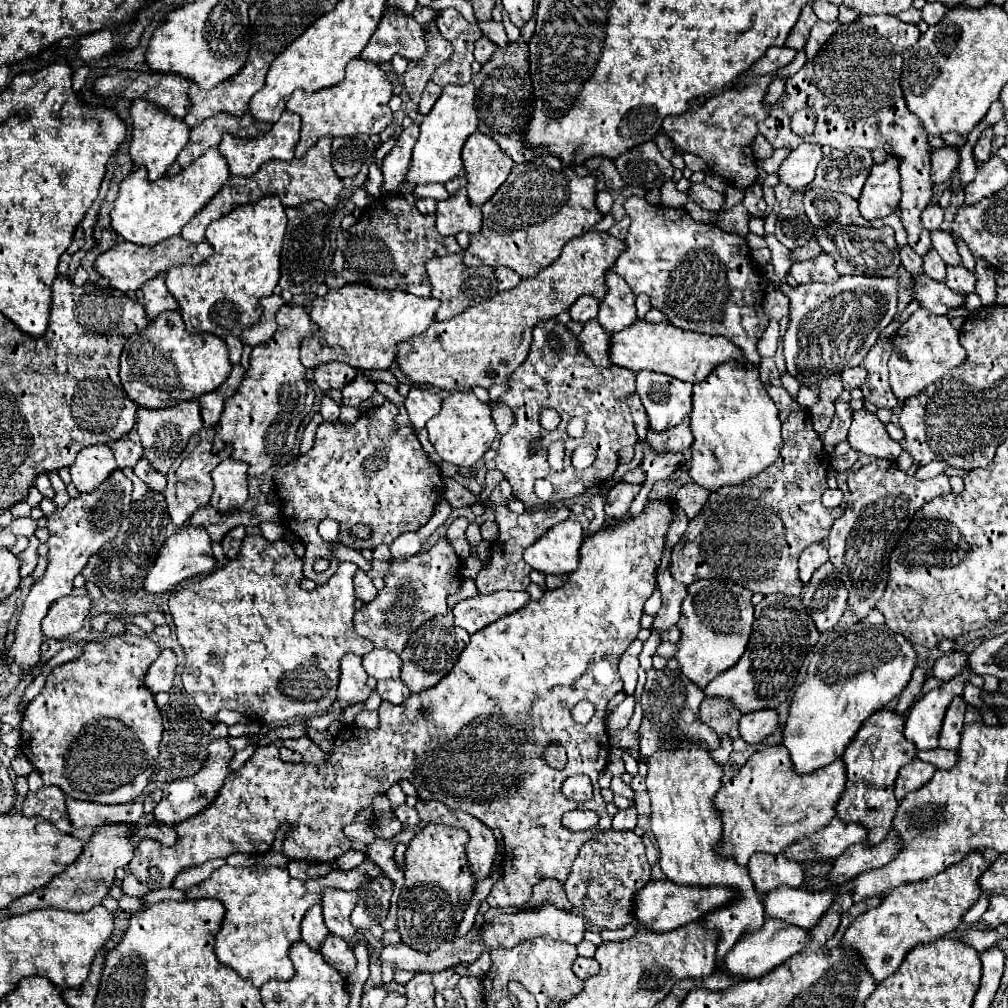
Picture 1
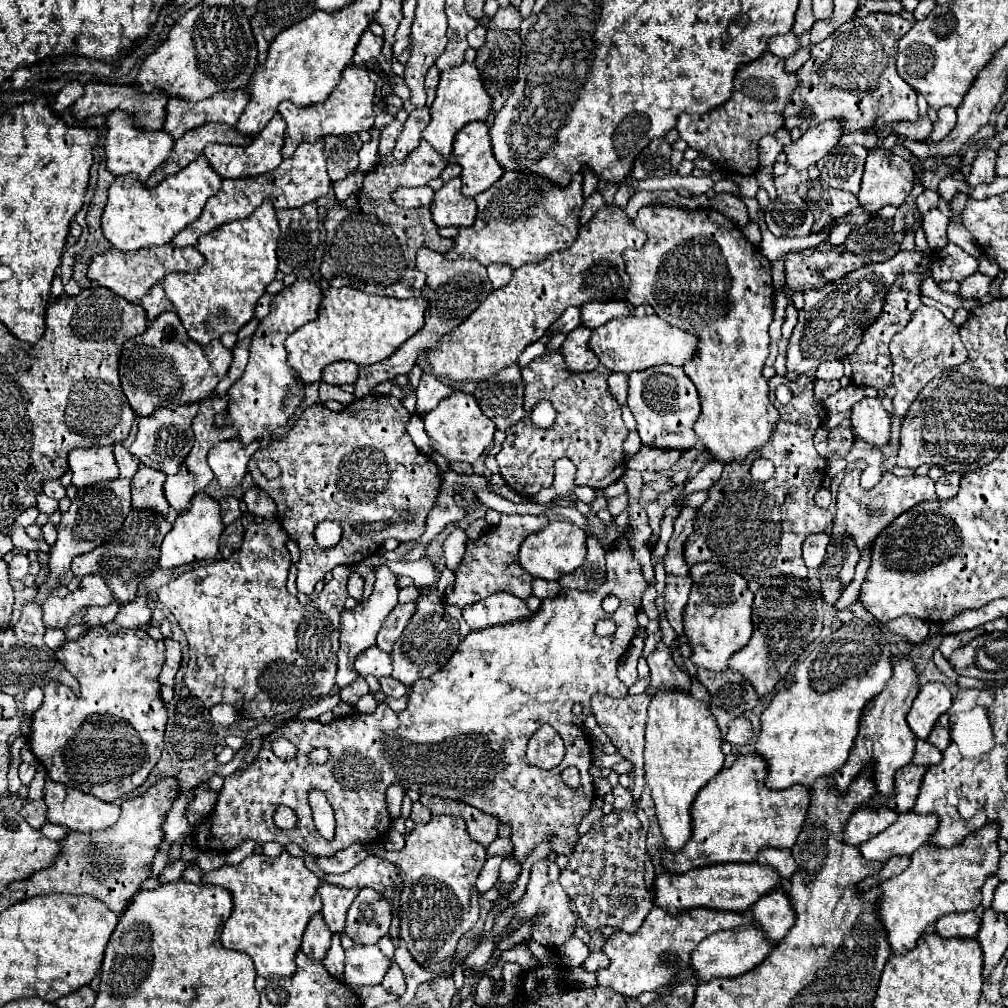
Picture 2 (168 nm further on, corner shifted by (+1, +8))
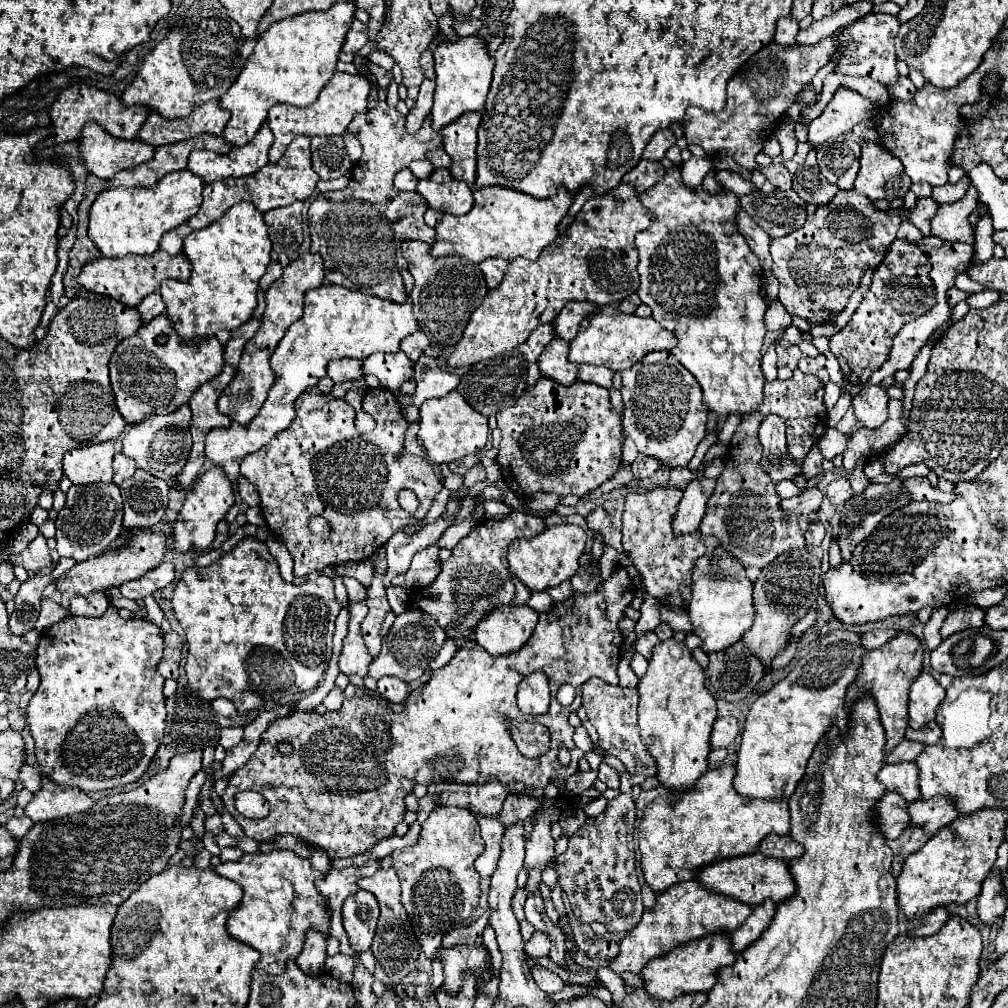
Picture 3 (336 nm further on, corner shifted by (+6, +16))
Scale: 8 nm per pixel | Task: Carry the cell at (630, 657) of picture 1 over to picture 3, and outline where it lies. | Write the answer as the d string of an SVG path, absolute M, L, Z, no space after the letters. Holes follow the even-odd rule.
M624 654L622 658L620 658L620 666L618 666L618 676L620 676L620 686L626 686L626 688L636 688L638 686L638 678L636 678L636 674L630 670L630 658L632 658L632 654Z

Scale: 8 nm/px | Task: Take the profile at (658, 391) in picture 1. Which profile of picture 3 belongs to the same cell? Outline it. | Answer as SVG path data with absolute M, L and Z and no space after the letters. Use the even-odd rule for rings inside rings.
M662 350L662 352L650 352L648 356L644 356L644 360L640 360L640 364L634 364L632 368L624 370L622 372L622 384L624 384L622 386L622 398L624 398L624 424L622 426L624 426L624 436L630 438L644 456L652 456L652 458L660 460L662 468L672 470L672 468L678 468L678 466L688 466L688 462L692 460L692 456L696 452L696 446L706 436L706 422L708 422L708 408L702 402L702 388L700 388L700 384L696 384L696 378L690 372L686 372L686 368L672 356L672 352Z

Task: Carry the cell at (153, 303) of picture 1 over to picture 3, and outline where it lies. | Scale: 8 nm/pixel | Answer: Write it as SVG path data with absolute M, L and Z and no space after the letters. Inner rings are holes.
M154 292L152 296L146 296L146 298L138 304L138 312L140 312L144 324L148 324L152 318L164 314L164 302L160 300L160 294Z

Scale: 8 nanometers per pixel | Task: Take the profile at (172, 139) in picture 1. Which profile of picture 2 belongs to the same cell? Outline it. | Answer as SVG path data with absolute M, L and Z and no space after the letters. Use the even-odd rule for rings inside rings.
M109 112L107 116L107 134L105 134L105 158L107 158L107 170L113 174L137 174L141 182L145 182L149 178L149 174L159 168L169 154L173 152L173 144L175 140L165 132L165 130L143 130L135 124L137 120L133 120L133 116L129 116L129 112Z

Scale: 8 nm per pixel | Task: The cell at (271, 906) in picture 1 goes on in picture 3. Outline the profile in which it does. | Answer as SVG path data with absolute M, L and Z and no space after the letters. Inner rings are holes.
M290 850L268 852L268 854L260 854L260 852L256 852L256 854L244 854L244 856L242 856L242 860L238 860L238 862L222 862L222 864L220 864L220 866L216 866L214 870L216 870L220 876L224 876L224 878L228 878L228 880L234 880L236 884L240 884L240 886L244 888L244 898L242 898L240 906L230 914L230 918L228 918L228 924L226 924L226 926L228 926L228 932L230 932L236 940L240 940L240 942L244 942L244 944L248 944L248 946L252 946L254 950L258 950L258 952L260 952L260 959L256 963L256 968L258 963L260 963L262 956L262 964L260 964L261 970L266 970L265 972L268 974L280 974L280 972L284 972L284 964L286 964L286 960L294 960L294 958L302 952L302 946L304 946L304 940L306 940L306 932L308 932L308 930L318 930L318 932L322 932L322 934L326 934L326 936L328 936L332 912L330 912L330 910L328 910L328 906L326 906L326 898L324 898L324 896L316 890L316 886L314 886L314 880L316 880L316 878L320 878L320 876L322 876L322 872L314 870L308 858L300 858L300 856L296 856L294 852L290 852Z

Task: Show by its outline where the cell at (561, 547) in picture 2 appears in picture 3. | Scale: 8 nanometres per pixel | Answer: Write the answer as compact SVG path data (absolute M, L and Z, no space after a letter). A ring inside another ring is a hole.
M558 524L546 528L542 534L526 540L514 540L508 546L508 564L512 574L528 586L530 592L546 592L548 588L560 586L564 580L570 580L578 572L578 560L584 552L586 532L576 524Z

